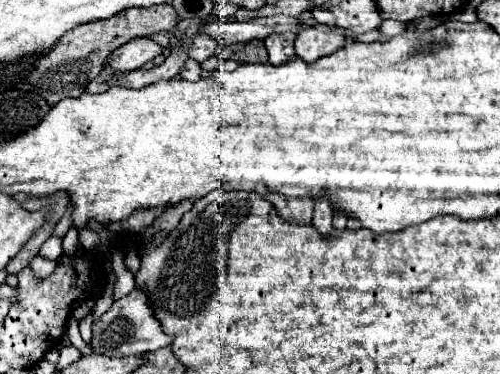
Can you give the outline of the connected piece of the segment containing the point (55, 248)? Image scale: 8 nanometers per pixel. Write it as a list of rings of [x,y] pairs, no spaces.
[[[49,237],[39,251],[41,257],[45,259],[59,259],[61,257],[61,239],[59,237]]]

